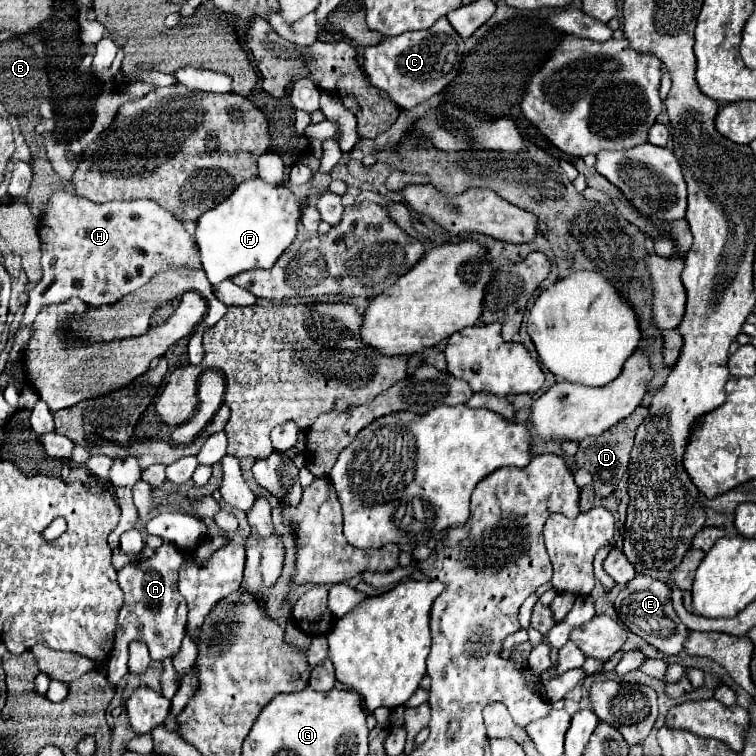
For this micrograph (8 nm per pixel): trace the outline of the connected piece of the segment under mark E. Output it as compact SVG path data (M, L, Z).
M635 576L617 596L615 600L615 610L621 618L621 622L641 636L645 642L655 646L663 654L679 654L683 650L683 644L689 636L687 626L679 620L679 616L673 610L671 604L671 588L665 582L653 580L649 576Z

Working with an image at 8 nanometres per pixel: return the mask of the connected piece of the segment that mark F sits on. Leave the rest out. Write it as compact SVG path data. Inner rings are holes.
M261 178L243 182L225 202L205 212L197 220L197 246L201 250L203 270L211 284L219 284L243 270L271 268L273 262L289 248L297 236L297 222L301 216L301 206L287 184L267 184ZM209 224L231 226L227 230L209 232Z

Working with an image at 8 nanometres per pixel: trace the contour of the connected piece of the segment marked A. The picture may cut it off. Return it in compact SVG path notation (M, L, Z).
M163 544L157 550L157 554L151 556L149 560L141 562L141 566L127 564L121 570L117 570L117 582L123 590L125 602L119 612L119 620L117 620L119 630L115 632L115 650L111 650L111 660L109 660L107 680L111 684L117 684L128 673L128 647L131 640L145 640L151 660L155 661L155 664L161 664L165 658L173 658L179 652L183 636L185 636L185 624L187 624L187 602L177 590L177 574L179 574L181 564L183 564L183 554L179 550L175 550L175 546Z

